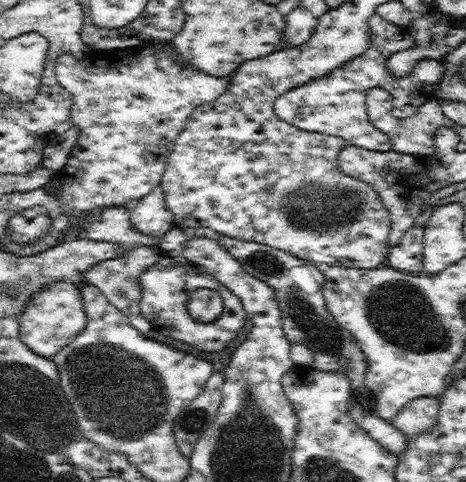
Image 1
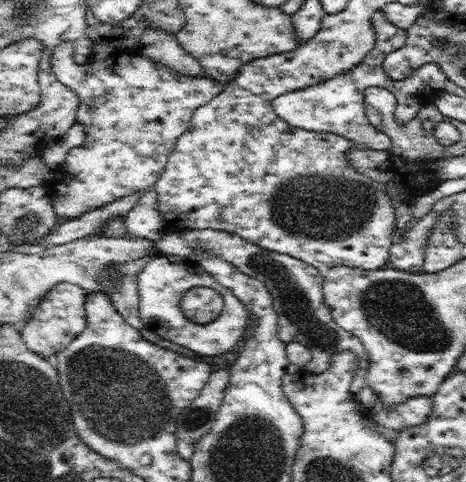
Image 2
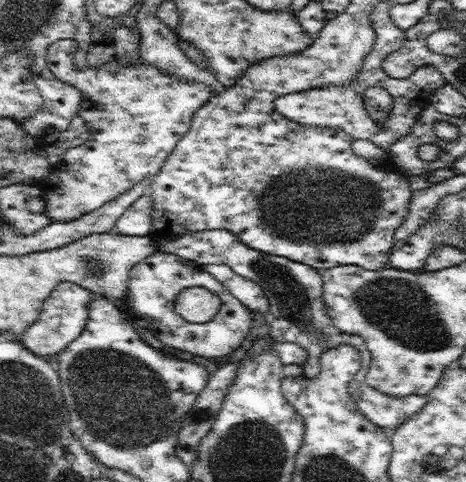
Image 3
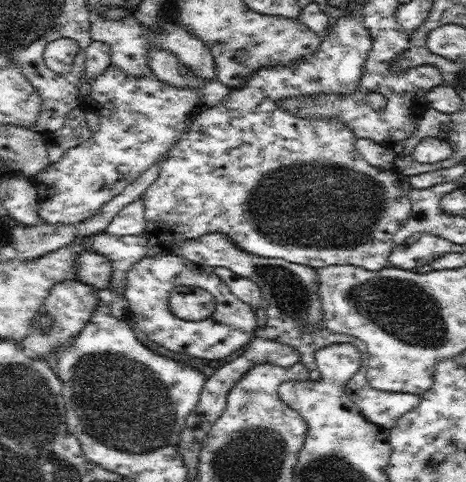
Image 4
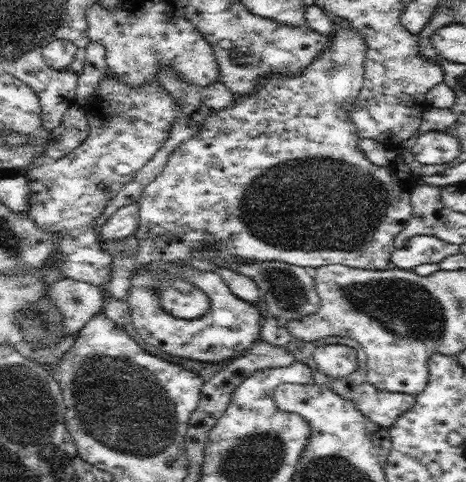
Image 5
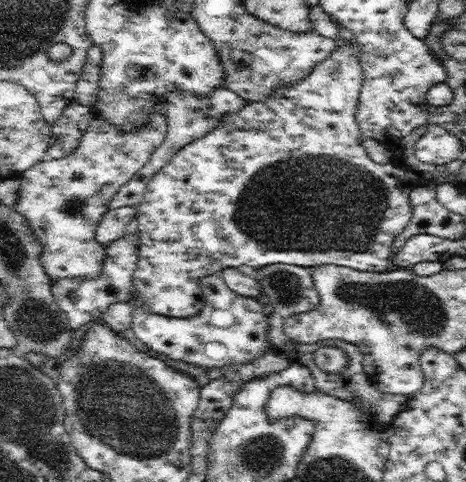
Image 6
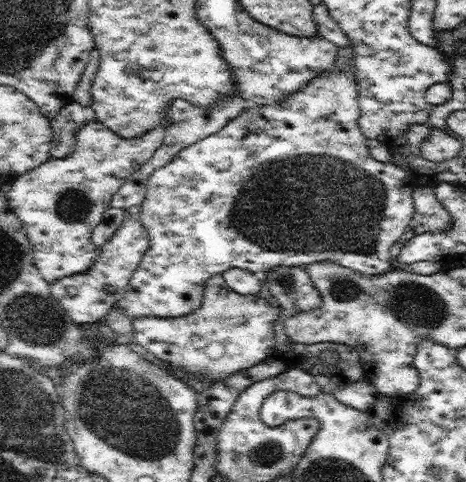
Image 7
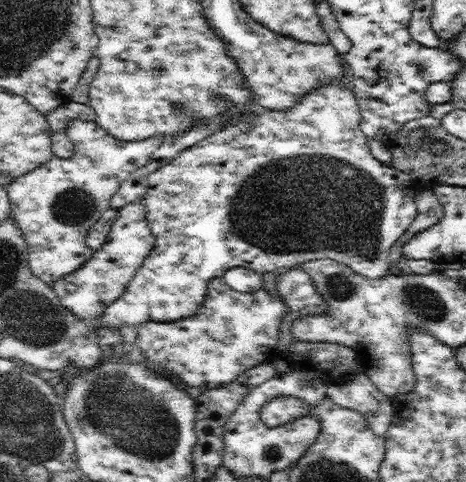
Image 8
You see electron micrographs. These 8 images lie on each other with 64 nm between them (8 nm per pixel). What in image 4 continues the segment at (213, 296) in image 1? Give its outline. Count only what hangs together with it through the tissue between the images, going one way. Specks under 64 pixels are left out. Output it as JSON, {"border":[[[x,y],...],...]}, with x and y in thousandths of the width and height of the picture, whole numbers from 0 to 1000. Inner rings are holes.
{"border":[[[380,589],[363,602],[358,639],[367,651],[376,651],[388,664],[427,668],[453,656],[453,647],[461,643],[461,622],[436,598]]]}

